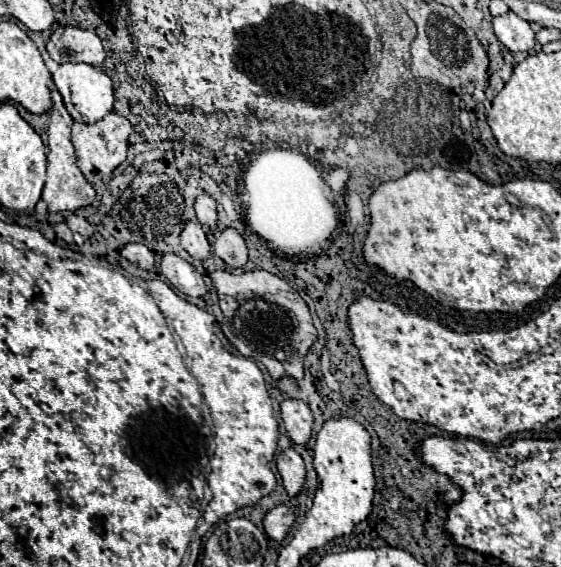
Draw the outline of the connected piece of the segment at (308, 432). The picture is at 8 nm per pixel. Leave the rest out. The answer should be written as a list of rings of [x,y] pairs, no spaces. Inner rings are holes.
[[[288,398],[280,404],[282,408],[282,420],[284,420],[284,428],[288,432],[288,436],[292,438],[294,444],[306,444],[312,436],[312,410],[308,408],[308,404],[304,400],[296,400],[296,398]]]

